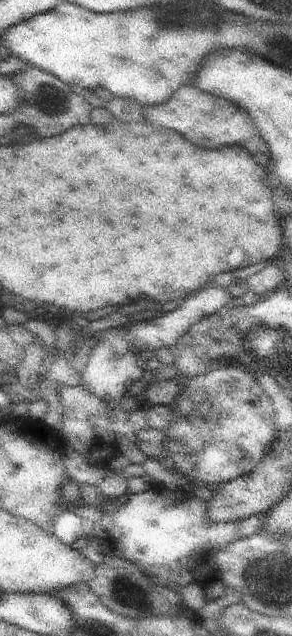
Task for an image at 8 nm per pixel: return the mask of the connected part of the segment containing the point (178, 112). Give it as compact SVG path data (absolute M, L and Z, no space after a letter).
M185 85L179 87L165 105L145 107L145 115L155 125L175 129L197 147L207 147L207 149L218 149L229 145L245 147L261 167L265 169L269 167L271 153L257 125L253 123L253 119L249 119L249 113L245 109L227 99L205 93L195 86Z

